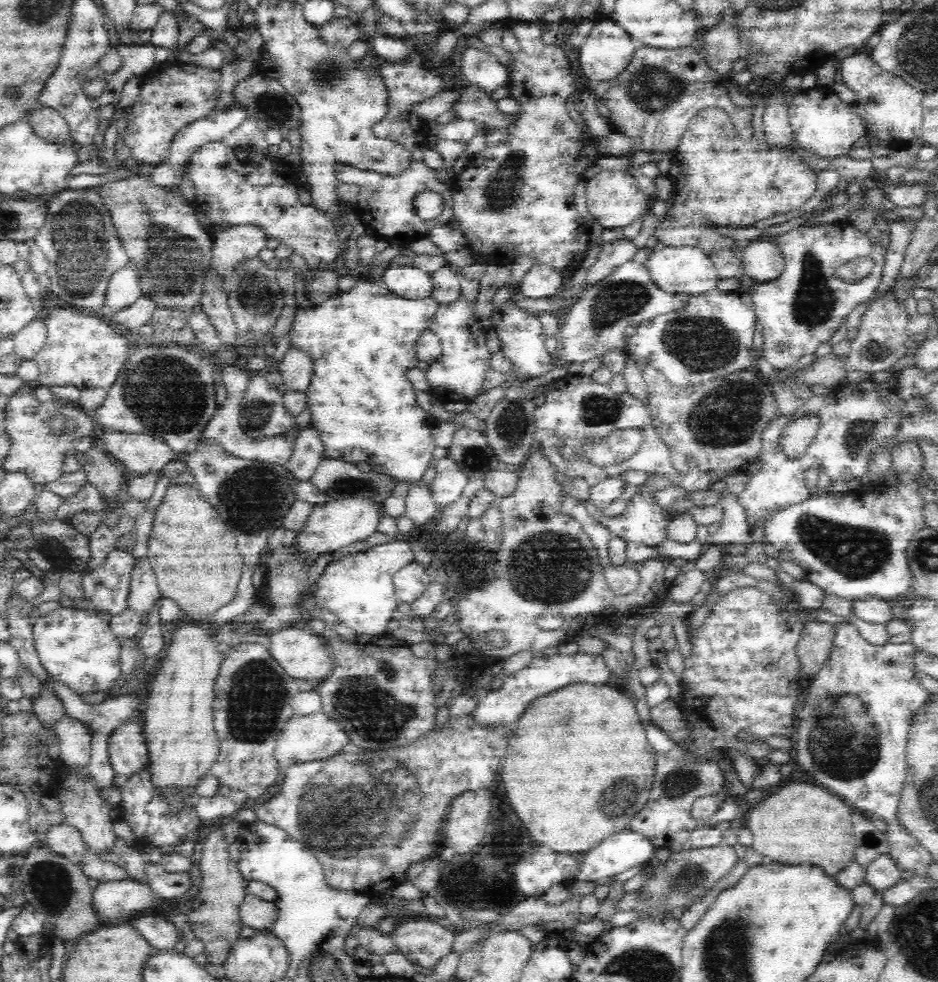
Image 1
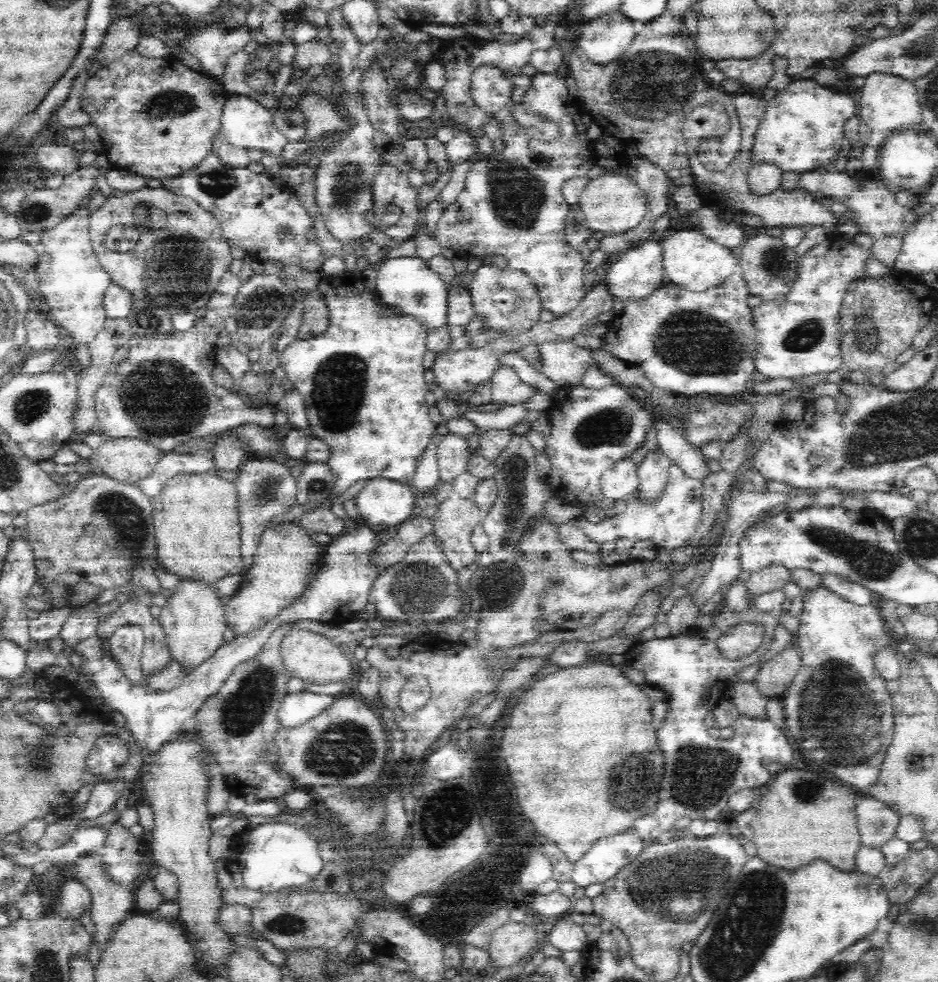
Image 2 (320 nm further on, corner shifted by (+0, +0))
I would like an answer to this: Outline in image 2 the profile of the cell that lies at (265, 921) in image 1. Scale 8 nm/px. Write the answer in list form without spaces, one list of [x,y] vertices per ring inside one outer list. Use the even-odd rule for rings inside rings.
[[[233,886],[224,889],[226,905],[244,904],[252,909],[252,927],[258,937],[270,942],[282,952],[293,949],[334,948],[357,926],[364,908],[358,901],[357,892],[316,893],[281,891],[258,894],[236,890]]]

